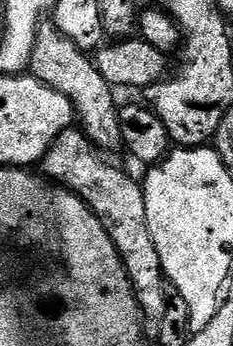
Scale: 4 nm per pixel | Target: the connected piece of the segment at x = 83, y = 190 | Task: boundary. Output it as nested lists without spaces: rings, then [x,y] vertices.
[[[72,128],[61,132],[57,140],[45,152],[41,163],[42,177],[54,185],[61,186],[70,194],[75,194],[101,220],[105,232],[109,232],[109,240],[117,248],[123,261],[123,267],[135,290],[135,299],[139,305],[139,313],[146,325],[158,328],[161,316],[165,316],[165,284],[161,268],[161,256],[157,256],[157,244],[153,244],[153,236],[149,236],[149,220],[145,216],[145,196],[140,179],[130,178],[119,166],[110,162],[104,151],[87,139],[82,129]]]

